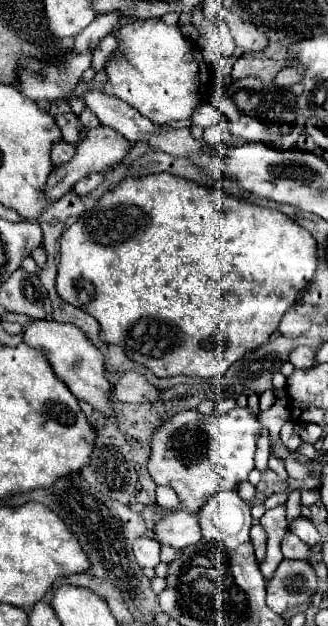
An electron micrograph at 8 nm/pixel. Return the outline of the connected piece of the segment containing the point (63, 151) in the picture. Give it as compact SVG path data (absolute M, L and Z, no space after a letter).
M63 138L57 140L57 142L51 146L51 162L53 162L53 166L67 164L67 162L75 156L75 148L77 148L77 144L69 144L69 142L65 142Z

